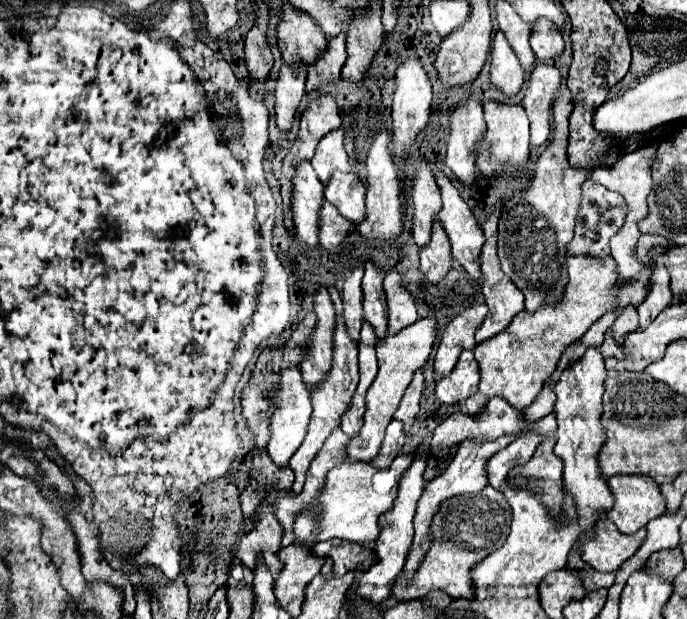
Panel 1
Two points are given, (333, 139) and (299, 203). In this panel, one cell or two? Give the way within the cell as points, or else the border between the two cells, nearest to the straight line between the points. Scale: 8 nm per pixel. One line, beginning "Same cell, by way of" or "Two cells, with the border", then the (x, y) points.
Two cells, with the border (310, 161), (312, 168), (314, 168), (314, 170), (317, 172), (318, 178), (325, 185)

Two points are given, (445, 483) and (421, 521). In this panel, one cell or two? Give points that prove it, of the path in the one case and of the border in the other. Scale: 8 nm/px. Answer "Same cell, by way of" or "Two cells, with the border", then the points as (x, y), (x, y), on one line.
Same cell, by way of (429, 499)

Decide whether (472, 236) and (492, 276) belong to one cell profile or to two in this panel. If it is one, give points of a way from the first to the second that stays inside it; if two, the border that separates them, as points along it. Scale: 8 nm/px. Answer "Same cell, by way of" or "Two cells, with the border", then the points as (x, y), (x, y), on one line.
Two cells, with the border (480, 224), (482, 232), (485, 236), (485, 242), (482, 246), (479, 255), (479, 267), (481, 270), (480, 280)

